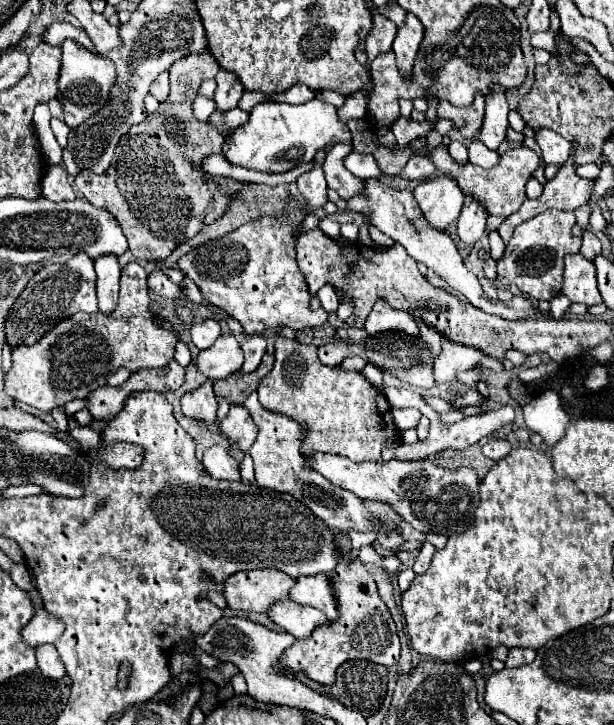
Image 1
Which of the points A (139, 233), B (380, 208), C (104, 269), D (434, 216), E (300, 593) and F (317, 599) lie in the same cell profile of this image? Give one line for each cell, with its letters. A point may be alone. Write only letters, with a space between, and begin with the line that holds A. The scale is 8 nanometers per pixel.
A
B
C
D
E F

